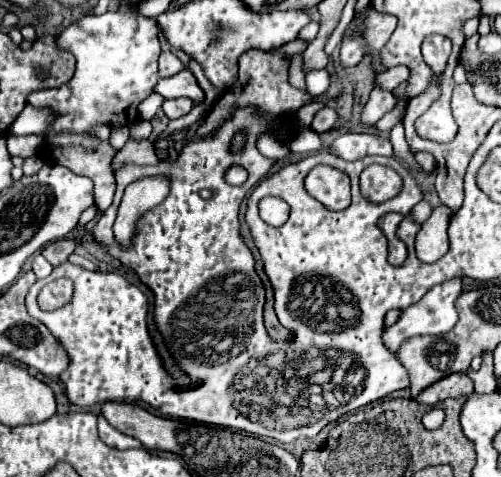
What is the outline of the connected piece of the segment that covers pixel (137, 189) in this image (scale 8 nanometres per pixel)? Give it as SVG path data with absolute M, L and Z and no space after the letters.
M144 177L130 183L124 191L122 203L118 207L118 217L114 223L114 235L120 243L130 243L134 233L136 219L156 207L168 195L168 179L166 177Z

